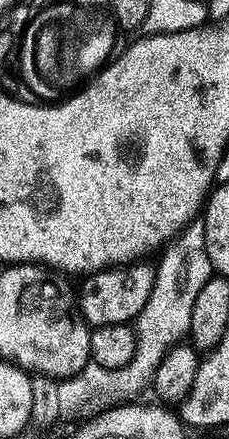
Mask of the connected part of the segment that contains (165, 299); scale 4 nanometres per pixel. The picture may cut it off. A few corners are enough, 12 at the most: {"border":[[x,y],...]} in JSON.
{"border":[[202,223],[162,249],[137,350],[117,370],[88,362],[60,380],[61,417],[134,401],[213,275]]}

